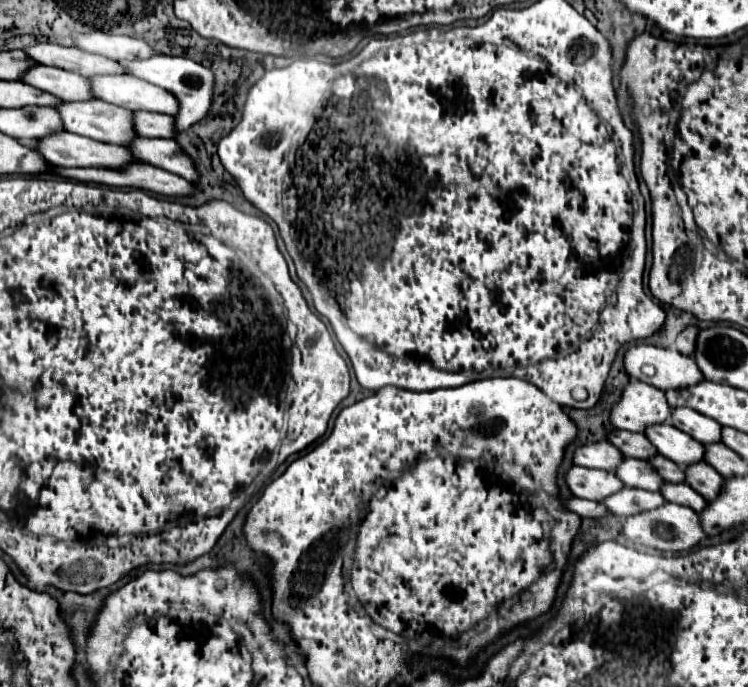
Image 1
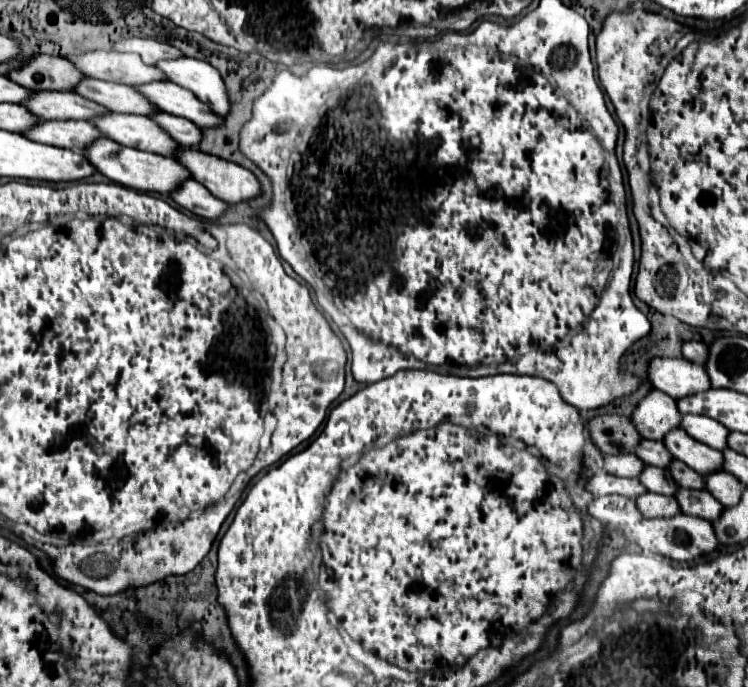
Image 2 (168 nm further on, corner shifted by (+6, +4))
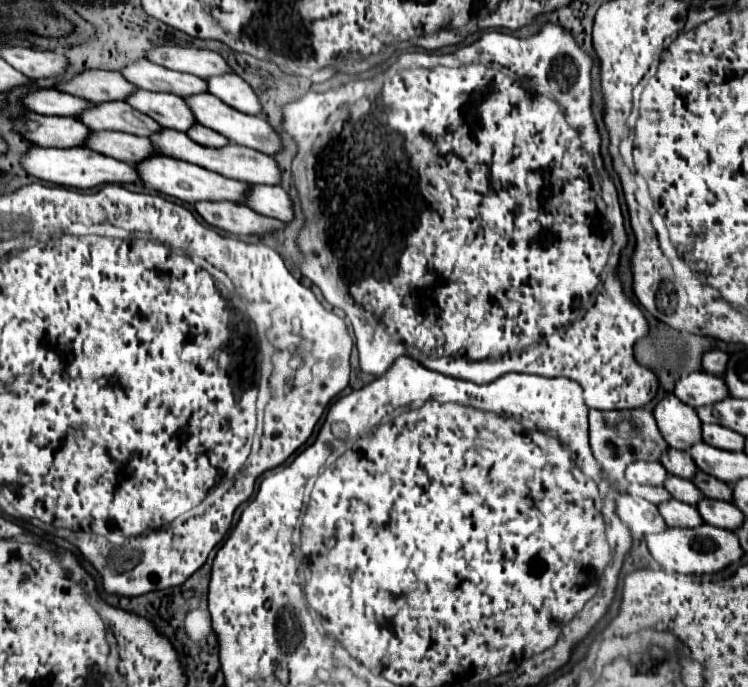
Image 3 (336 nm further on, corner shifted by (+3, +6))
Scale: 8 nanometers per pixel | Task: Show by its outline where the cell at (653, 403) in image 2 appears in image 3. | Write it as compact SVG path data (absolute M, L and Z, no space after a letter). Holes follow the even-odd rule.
M673 394L665 396L653 410L659 430L667 444L675 450L689 450L691 444L703 442L701 420L695 408L679 402Z

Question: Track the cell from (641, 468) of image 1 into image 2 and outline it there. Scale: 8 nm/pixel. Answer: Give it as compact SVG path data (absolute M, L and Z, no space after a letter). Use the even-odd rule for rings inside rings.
M646 466L640 476L638 476L640 484L646 486L648 492L656 492L656 494L666 494L666 496L672 496L678 486L676 482L670 478L668 470L664 468L656 468L656 466Z

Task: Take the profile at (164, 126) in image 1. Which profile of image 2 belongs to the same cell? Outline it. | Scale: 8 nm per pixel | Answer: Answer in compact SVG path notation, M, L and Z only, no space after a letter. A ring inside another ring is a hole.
M152 112L150 118L172 136L182 146L198 146L200 142L200 128L192 124L190 120L184 120L180 116L172 116L168 112Z

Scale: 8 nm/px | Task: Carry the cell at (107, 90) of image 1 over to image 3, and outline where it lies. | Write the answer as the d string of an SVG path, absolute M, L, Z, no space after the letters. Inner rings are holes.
M211 94L191 96L191 98L187 98L187 104L191 106L191 110L193 110L195 118L199 120L199 124L203 124L203 126L207 126L207 128L223 134L231 142L241 144L241 146L247 146L247 148L255 148L257 152L263 152L267 156L275 156L279 152L283 152L283 144L281 144L279 134L261 116L243 114L243 112L239 112L239 110L223 104L223 100L219 100L217 96L211 96Z

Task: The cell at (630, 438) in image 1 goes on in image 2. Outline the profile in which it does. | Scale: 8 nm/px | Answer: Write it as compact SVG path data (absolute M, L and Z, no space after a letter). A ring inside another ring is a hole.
M640 440L640 444L636 446L634 454L642 462L652 464L652 466L658 466L658 468L666 468L668 462L672 462L670 452L664 448L662 442L656 442L656 440Z

